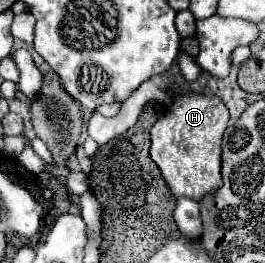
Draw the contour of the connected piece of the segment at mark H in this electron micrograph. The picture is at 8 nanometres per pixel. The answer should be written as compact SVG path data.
M203 94L179 96L169 112L151 128L151 160L159 166L175 198L193 198L201 202L205 194L221 188L221 140L227 130L229 112L221 98Z

